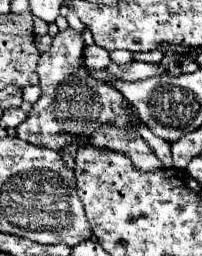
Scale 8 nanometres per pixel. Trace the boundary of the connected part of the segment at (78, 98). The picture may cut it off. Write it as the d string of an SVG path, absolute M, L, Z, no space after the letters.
M67 28L61 30L47 52L41 54L37 74L39 74L39 86L43 90L41 98L33 104L27 120L17 128L17 136L21 140L27 140L31 144L47 146L51 150L61 150L71 140L65 138L65 134L73 138L87 138L91 132L95 132L101 126L101 110L105 108L105 122L115 122L115 126L127 126L129 122L139 122L139 118L133 114L133 110L127 108L125 98L111 90L101 80L95 80L87 76L87 68L81 66L85 42L81 38L81 32Z

